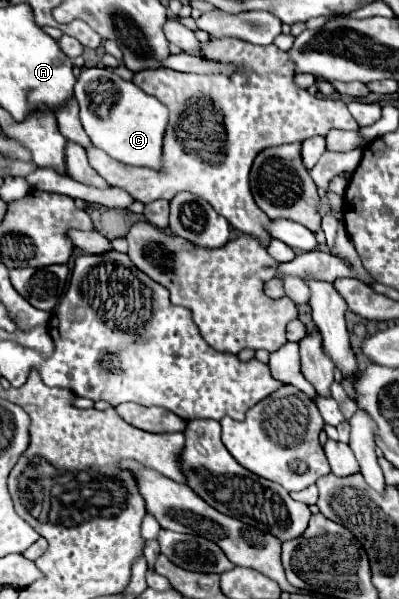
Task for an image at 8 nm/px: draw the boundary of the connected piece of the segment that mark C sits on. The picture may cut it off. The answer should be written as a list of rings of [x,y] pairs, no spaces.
[[[104,67],[84,69],[74,85],[74,97],[80,105],[80,123],[94,147],[124,165],[162,171],[162,137],[168,125],[168,109],[156,97]]]

